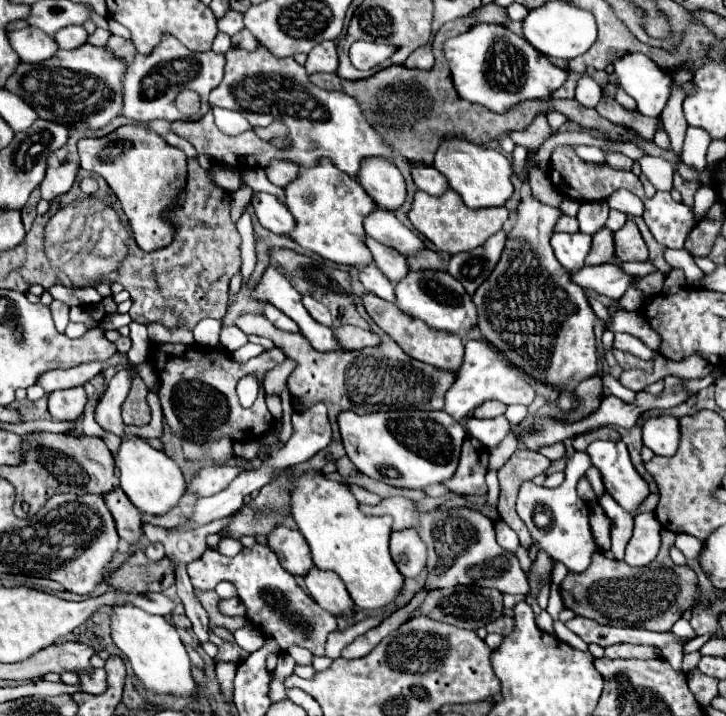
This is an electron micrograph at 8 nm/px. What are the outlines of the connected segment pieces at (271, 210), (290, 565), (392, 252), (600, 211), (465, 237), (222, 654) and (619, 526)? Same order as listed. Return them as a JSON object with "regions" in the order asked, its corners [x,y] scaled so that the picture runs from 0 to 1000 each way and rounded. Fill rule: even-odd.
{"regions":[[[[348,268],[346,288],[348,288],[351,302],[360,310],[360,316],[379,327],[395,330],[395,324],[401,324],[401,318],[406,316],[406,307],[404,307],[401,296],[395,296],[395,288],[387,285],[382,279],[382,274],[376,274],[376,271]]],[[[382,735],[368,749],[368,763],[382,774],[387,791],[404,804],[420,804],[428,793],[428,771],[423,771],[423,757],[417,746],[406,737]]],[[[503,330],[503,344],[511,349],[514,355],[514,366],[519,369],[519,374],[539,391],[552,391],[555,385],[561,385],[563,374],[558,366],[558,358],[552,358],[544,346],[528,344],[519,335],[514,335],[511,330]]],[[[803,282],[795,296],[795,310],[800,324],[809,324],[814,330],[822,327],[833,316],[836,299],[839,299],[836,282]]],[[[574,265],[569,274],[569,285],[563,293],[563,307],[566,313],[599,341],[602,349],[616,352],[616,355],[629,355],[629,352],[643,352],[657,344],[663,344],[674,330],[687,324],[701,302],[698,291],[685,288],[685,291],[657,291],[649,293],[627,274],[627,268],[613,265],[607,274],[594,274],[583,265]]],[[[291,883],[291,888],[288,888],[288,897],[293,897],[293,899],[302,905],[296,925],[329,925],[329,922],[332,922],[332,913],[335,913],[335,911],[332,911],[329,902],[307,897],[307,894],[299,891],[293,883]]],[[[839,690],[828,693],[825,704],[844,729],[844,737],[842,737],[842,757],[844,757],[842,771],[847,774],[850,782],[858,782],[861,763],[864,763],[869,746],[872,746],[872,718],[861,715]]]]}

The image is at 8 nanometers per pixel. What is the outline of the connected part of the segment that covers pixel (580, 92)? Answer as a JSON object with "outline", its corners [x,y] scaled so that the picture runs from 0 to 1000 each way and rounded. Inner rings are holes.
{"outline":[[[803,103],[800,112],[798,112],[798,117],[795,117],[795,131],[792,131],[792,137],[795,137],[806,151],[811,151],[811,148],[820,151],[822,142],[828,140],[828,134],[831,134],[828,120],[825,120],[811,103]]]}

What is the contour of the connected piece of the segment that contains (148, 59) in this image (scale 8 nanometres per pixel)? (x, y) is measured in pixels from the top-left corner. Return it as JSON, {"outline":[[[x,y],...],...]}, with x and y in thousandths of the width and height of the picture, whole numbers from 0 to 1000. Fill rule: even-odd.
{"outline":[[[227,47],[208,75],[186,78],[183,87],[178,89],[172,112],[169,112],[167,162],[189,168],[189,170],[208,170],[216,165],[227,165],[236,170],[238,168],[274,168],[288,154],[288,145],[285,145],[288,128],[299,123],[302,115],[307,112],[307,92],[310,92],[307,75],[299,75],[293,70],[263,73],[241,50]],[[252,123],[269,126],[277,134],[277,154],[266,165],[252,165],[249,156],[241,151],[241,134]]]}

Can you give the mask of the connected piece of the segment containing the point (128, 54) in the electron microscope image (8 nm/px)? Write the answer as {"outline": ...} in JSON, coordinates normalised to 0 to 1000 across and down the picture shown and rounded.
{"outline":[[[153,50],[145,67],[147,67],[153,75],[164,78],[164,81],[183,81],[183,78],[186,78],[186,64],[183,64],[183,59],[175,59],[175,56],[164,53],[164,50]]]}

